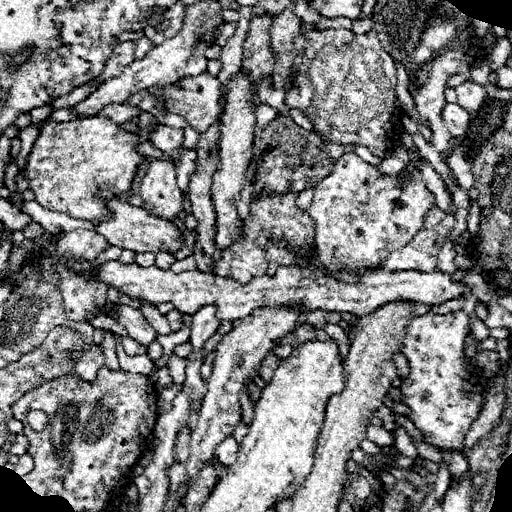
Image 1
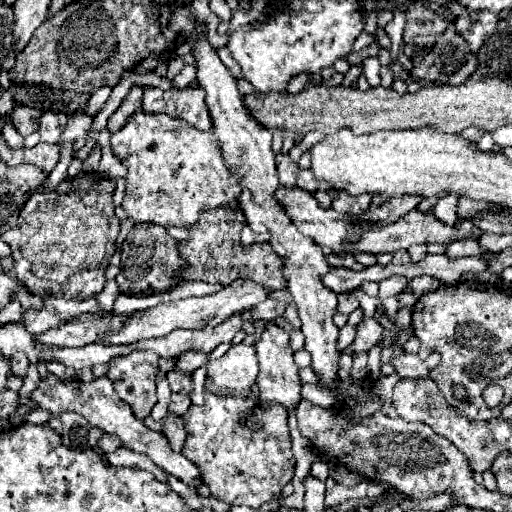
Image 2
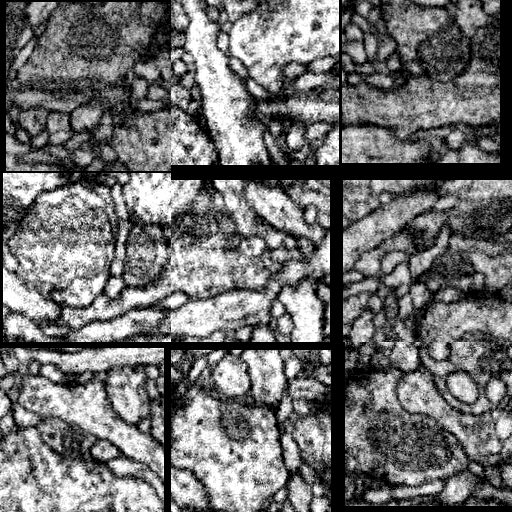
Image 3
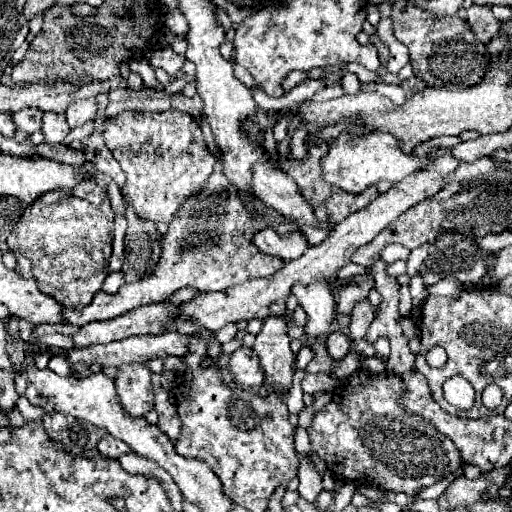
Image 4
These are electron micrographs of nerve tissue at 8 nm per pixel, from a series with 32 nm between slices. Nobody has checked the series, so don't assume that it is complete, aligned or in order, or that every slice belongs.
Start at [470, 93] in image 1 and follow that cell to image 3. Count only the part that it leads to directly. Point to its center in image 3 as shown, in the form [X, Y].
[34, 121]

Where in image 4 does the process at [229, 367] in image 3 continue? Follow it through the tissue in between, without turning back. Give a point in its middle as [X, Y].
[244, 366]

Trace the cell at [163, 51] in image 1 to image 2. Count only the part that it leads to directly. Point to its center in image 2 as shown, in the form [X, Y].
[98, 401]

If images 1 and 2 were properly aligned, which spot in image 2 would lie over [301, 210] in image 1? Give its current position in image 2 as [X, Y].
[196, 232]

